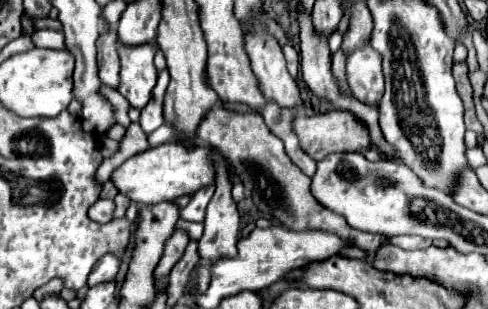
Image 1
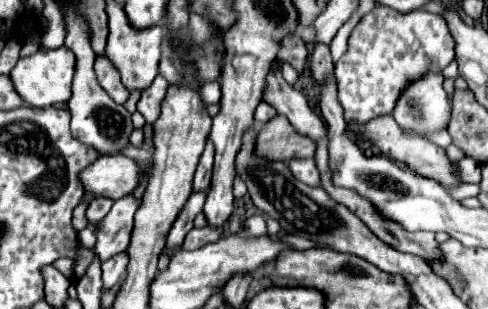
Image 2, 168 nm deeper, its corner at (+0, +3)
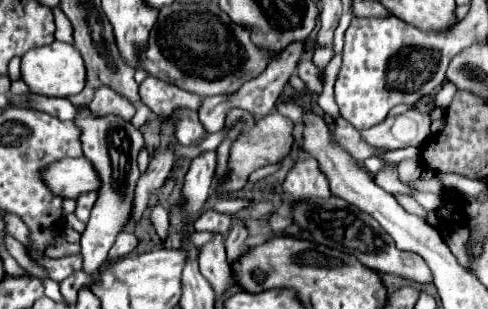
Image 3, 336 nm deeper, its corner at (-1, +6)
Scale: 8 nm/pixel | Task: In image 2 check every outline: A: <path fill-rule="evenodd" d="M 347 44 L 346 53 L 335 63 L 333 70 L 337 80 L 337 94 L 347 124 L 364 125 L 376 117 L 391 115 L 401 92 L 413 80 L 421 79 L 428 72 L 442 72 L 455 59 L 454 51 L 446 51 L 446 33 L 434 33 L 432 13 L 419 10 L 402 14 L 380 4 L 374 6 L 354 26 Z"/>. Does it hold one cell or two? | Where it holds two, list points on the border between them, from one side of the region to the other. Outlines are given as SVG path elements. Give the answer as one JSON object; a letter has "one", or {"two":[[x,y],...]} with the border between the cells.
{"A":"one"}

